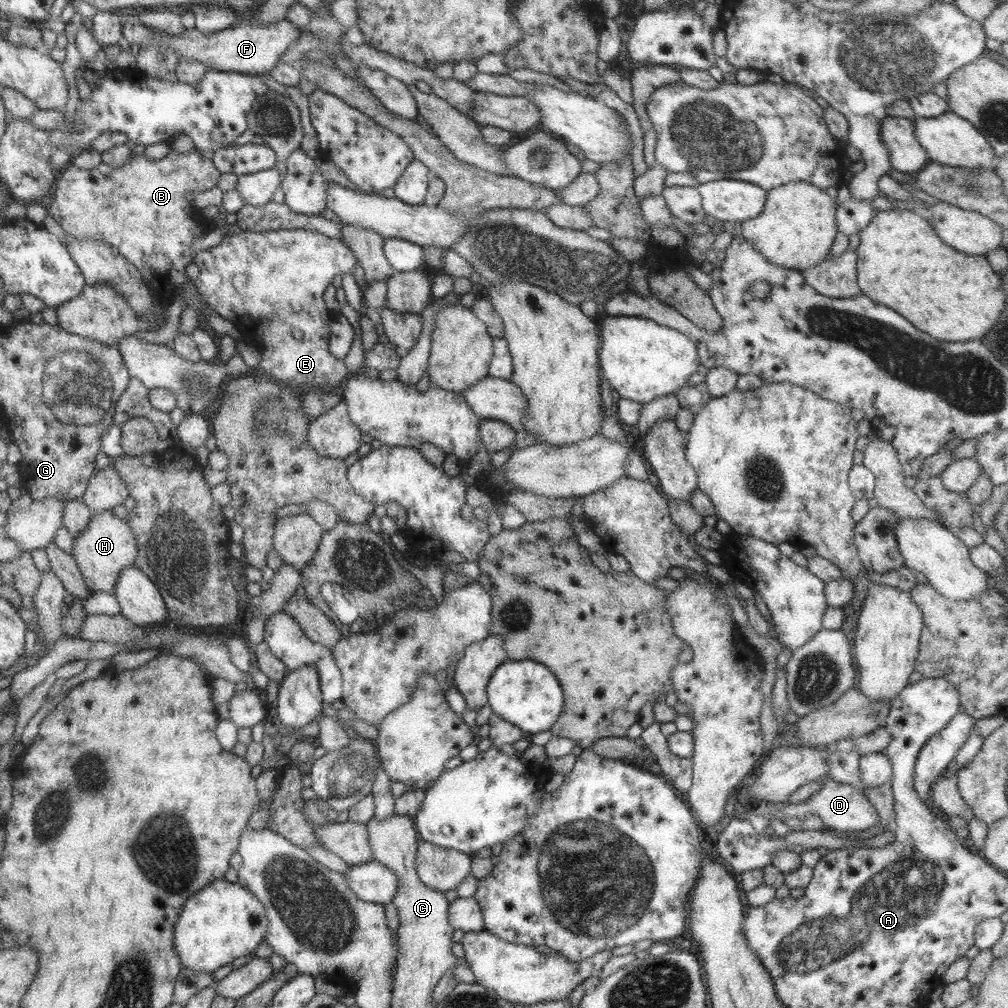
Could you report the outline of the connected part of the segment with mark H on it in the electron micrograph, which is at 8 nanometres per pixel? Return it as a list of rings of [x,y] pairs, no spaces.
[[[110,510],[93,513],[86,530],[74,537],[73,557],[87,587],[94,592],[112,594],[118,586],[119,575],[138,561],[138,541],[130,522],[114,515]]]

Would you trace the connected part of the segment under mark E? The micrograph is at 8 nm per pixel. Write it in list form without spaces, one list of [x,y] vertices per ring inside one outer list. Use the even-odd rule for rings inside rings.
[[[341,222],[343,240],[326,236],[313,230],[267,230],[262,232],[241,230],[224,237],[220,244],[198,251],[193,262],[200,273],[194,281],[198,293],[216,313],[235,324],[244,337],[245,343],[255,346],[262,354],[256,374],[272,376],[278,383],[293,384],[305,389],[335,388],[349,378],[348,368],[334,354],[328,352],[328,338],[331,338],[331,314],[324,314],[324,294],[334,276],[354,272],[358,262],[365,270],[365,279],[382,282],[396,272],[386,260],[383,236],[371,228],[360,228]]]

